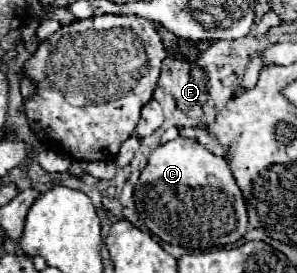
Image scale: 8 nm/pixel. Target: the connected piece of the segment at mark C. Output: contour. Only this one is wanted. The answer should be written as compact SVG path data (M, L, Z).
M177 137L151 153L133 199L139 221L155 237L189 251L225 247L247 233L247 209L227 161L187 137Z

